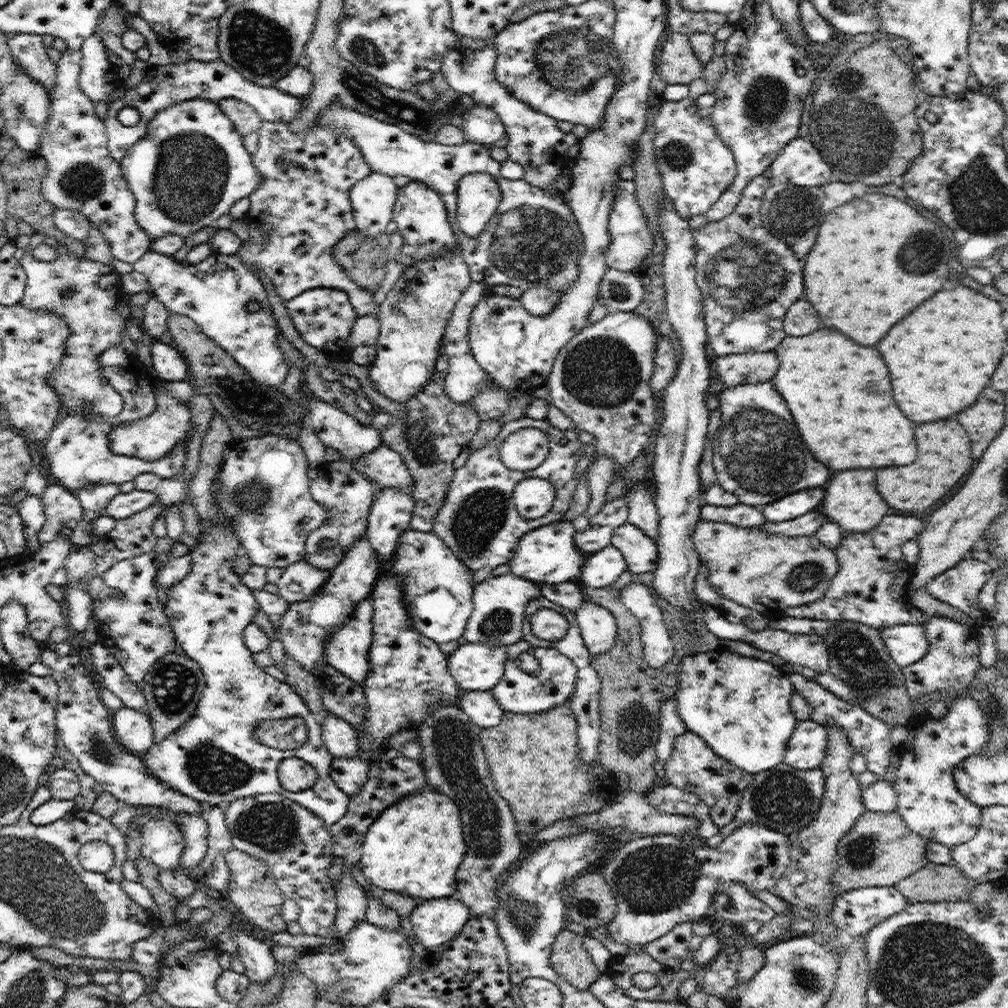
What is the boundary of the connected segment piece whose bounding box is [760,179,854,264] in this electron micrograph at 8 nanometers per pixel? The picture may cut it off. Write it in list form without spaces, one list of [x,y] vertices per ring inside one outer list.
[[[835,179],[824,186],[817,187],[799,187],[788,182],[782,184],[773,181],[770,188],[766,190],[761,204],[762,226],[774,233],[774,236],[786,240],[804,264],[806,256],[810,254],[810,248],[816,242],[816,234],[818,234],[820,224],[824,222],[824,216],[830,210],[834,210],[836,206],[842,206],[844,202],[848,202],[852,198],[854,198],[852,186],[847,182]]]

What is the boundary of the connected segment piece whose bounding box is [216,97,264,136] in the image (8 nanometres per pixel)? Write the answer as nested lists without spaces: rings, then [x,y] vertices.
[[[226,97],[216,103],[242,136],[257,132],[262,126],[262,116],[246,101]]]

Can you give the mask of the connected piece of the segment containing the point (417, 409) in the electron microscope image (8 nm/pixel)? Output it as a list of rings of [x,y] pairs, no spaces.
[[[441,354],[437,358],[434,375],[431,376],[424,389],[410,401],[404,403],[407,417],[398,419],[387,412],[373,416],[371,427],[383,438],[383,444],[402,456],[406,468],[414,478],[414,508],[410,529],[428,532],[434,527],[434,517],[442,507],[446,492],[455,476],[454,460],[460,452],[467,449],[469,442],[477,434],[478,428],[485,417],[478,417],[472,403],[454,404],[443,392],[443,381],[448,373],[447,357]]]

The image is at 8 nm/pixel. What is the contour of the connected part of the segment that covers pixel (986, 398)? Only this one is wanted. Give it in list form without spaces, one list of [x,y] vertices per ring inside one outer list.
[[[986,386],[974,406],[962,410],[958,414],[958,422],[970,430],[972,438],[972,456],[980,458],[988,444],[1003,430],[1005,424],[1005,393]]]

